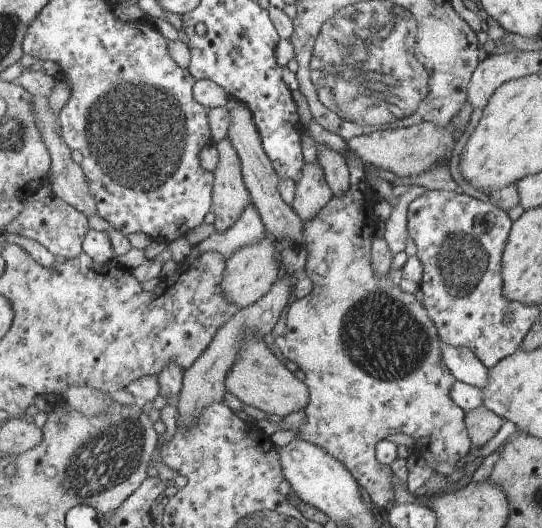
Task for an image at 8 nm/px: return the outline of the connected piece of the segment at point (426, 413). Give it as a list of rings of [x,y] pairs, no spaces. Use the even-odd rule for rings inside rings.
[[[350,192],[341,197],[334,197],[326,207],[324,207],[319,215],[311,221],[305,222],[306,237],[304,244],[309,250],[309,258],[305,275],[310,277],[314,283],[312,292],[303,299],[293,299],[289,309],[287,310],[287,333],[283,337],[275,338],[274,347],[282,354],[283,357],[295,362],[297,366],[305,372],[306,384],[311,389],[311,399],[308,406],[304,409],[306,420],[304,424],[297,430],[299,439],[304,439],[316,446],[324,447],[332,456],[335,456],[341,463],[344,463],[355,476],[358,484],[364,488],[365,492],[374,504],[384,506],[384,465],[377,459],[376,444],[382,442],[384,438],[390,438],[394,434],[407,434],[413,438],[414,430],[418,428],[418,440],[416,445],[420,446],[422,452],[430,450],[431,469],[436,468],[436,462],[447,461],[450,463],[460,464],[467,461],[470,446],[472,446],[471,436],[468,432],[465,420],[467,413],[452,398],[451,390],[455,386],[457,378],[450,372],[450,369],[443,361],[443,348],[441,347],[441,336],[439,328],[435,320],[431,317],[431,313],[424,306],[423,301],[419,301],[416,296],[403,292],[398,284],[394,284],[388,276],[380,276],[376,274],[371,254],[374,242],[374,232],[378,220],[374,215],[374,204],[381,201],[381,196],[371,192],[370,197],[364,203],[354,202]]]

